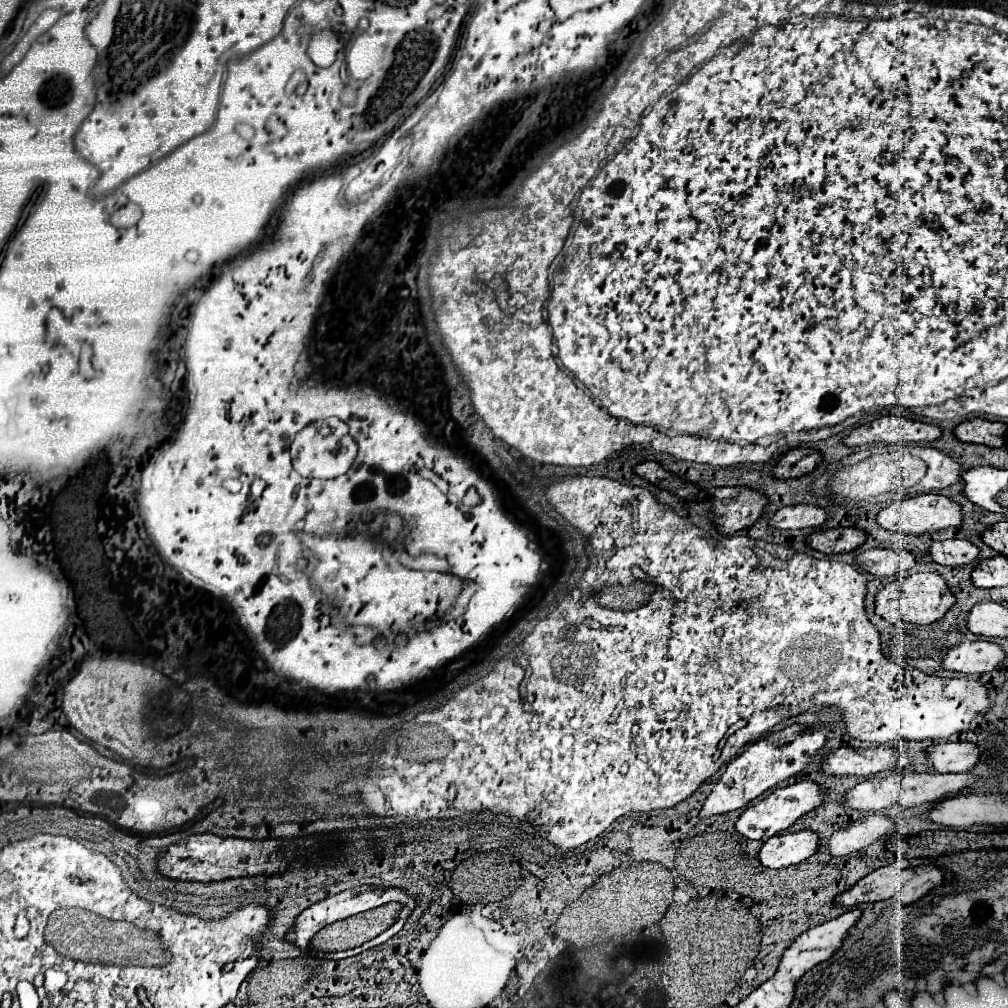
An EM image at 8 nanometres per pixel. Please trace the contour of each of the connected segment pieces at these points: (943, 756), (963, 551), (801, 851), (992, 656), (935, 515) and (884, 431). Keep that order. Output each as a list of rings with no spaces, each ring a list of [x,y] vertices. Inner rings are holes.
[[[939,743],[929,749],[931,765],[939,773],[957,773],[961,769],[975,769],[981,757],[981,747],[975,743]]]
[[[947,539],[947,541],[935,541],[929,549],[933,561],[941,565],[967,565],[975,563],[979,559],[979,547],[975,547],[967,539]]]
[[[797,831],[775,835],[759,851],[759,859],[763,867],[781,869],[789,865],[797,865],[819,849],[819,835],[815,831]]]
[[[973,641],[951,647],[943,659],[943,669],[961,671],[965,675],[989,673],[1005,659],[1005,651],[993,641]]]
[[[925,493],[925,495],[915,495],[903,501],[897,501],[885,509],[879,511],[877,523],[883,529],[889,531],[899,531],[899,533],[911,533],[911,535],[927,535],[927,533],[937,533],[949,527],[959,527],[963,523],[963,511],[961,505],[955,503],[953,499],[939,495],[939,493]]]
[[[883,417],[861,425],[845,437],[845,445],[859,447],[871,443],[921,443],[941,437],[941,429],[931,423],[921,423],[905,417]]]

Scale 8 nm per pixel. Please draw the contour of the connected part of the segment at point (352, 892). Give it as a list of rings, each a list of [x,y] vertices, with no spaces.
[[[361,885],[361,887],[357,887],[357,889],[349,889],[349,891],[343,891],[343,893],[331,895],[331,897],[327,897],[327,899],[323,899],[323,901],[315,903],[315,905],[311,905],[309,909],[305,909],[305,911],[297,917],[297,921],[295,921],[295,931],[293,931],[293,933],[289,933],[289,935],[287,935],[287,939],[289,939],[289,941],[293,941],[295,945],[299,945],[301,949],[309,949],[311,939],[313,939],[313,937],[315,937],[315,935],[323,929],[323,927],[327,927],[327,925],[331,925],[331,923],[335,923],[335,921],[339,921],[339,919],[347,919],[347,917],[351,917],[351,915],[357,915],[357,913],[361,913],[361,911],[369,911],[369,909],[381,907],[381,905],[391,903],[391,901],[403,903],[403,905],[405,905],[405,909],[401,911],[401,915],[399,915],[399,919],[397,919],[397,923],[395,923],[393,927],[389,927],[389,929],[387,929],[387,931],[383,931],[379,937],[375,937],[375,939],[371,939],[371,941],[367,941],[367,943],[363,943],[363,945],[361,945],[361,949],[365,949],[365,951],[367,951],[367,949],[371,949],[371,947],[377,947],[377,945],[381,945],[381,943],[389,941],[391,937],[395,937],[395,935],[403,929],[403,925],[405,925],[405,921],[407,921],[407,917],[409,917],[409,909],[413,909],[413,907],[415,907],[417,897],[409,895],[405,889],[399,889],[399,887],[375,887],[375,885]]]

